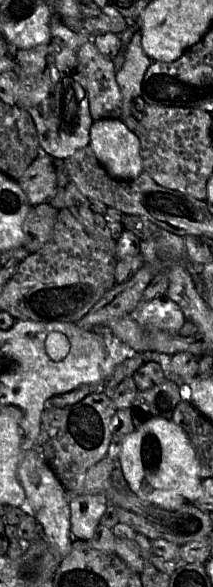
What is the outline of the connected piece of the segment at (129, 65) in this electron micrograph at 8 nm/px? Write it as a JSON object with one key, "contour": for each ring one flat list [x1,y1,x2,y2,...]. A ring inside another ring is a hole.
{"contour":[[135,32,125,52,122,68,116,73,121,96,122,108,120,120,132,115,131,105,134,98,142,94,144,75,153,62,144,52,141,32]]}

